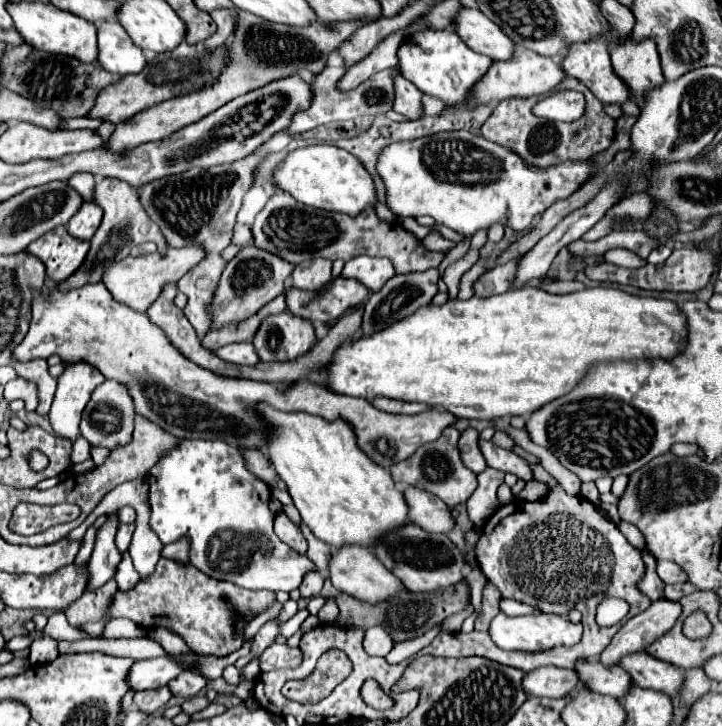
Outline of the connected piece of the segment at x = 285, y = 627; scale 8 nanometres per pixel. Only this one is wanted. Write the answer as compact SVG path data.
M307 609L297 611L295 617L291 617L287 623L281 625L281 633L283 633L283 637L291 637L291 635L301 627L301 623L303 623L307 617L309 617L309 611L307 611Z

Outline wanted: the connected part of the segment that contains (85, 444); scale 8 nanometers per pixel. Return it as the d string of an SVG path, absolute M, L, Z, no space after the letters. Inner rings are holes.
M79 437L77 443L73 443L73 449L71 449L71 465L67 467L67 471L71 471L77 463L87 461L89 459L89 449L91 449L89 441L83 439L83 437Z

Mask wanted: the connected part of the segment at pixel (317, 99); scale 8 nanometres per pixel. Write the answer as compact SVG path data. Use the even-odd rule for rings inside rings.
M325 67L323 73L317 75L315 83L313 83L313 105L307 109L307 113L297 113L297 117L293 117L293 125L287 129L287 135L303 133L303 131L309 131L317 125L325 125L331 121L347 121L347 119L353 119L359 115L387 113L393 105L393 75L397 75L397 73L399 71L381 71L353 91L341 91L341 89L337 89L337 81L343 77L343 67L339 67L339 69Z

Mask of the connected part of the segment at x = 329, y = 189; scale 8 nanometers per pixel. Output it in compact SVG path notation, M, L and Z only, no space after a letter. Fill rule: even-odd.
M327 143L307 145L291 151L273 171L273 185L307 207L343 211L349 215L361 213L361 209L373 205L375 199L373 179L357 161L357 157Z

